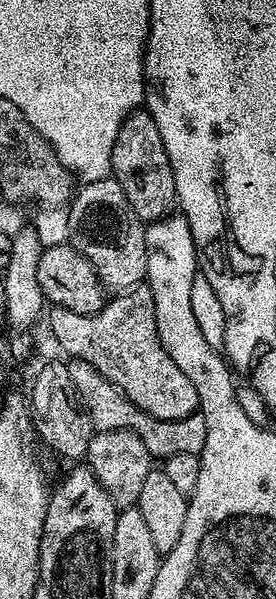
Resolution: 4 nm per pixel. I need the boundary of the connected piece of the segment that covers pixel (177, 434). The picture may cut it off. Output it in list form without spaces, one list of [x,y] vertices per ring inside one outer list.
[[[74,358],[66,361],[69,378],[85,406],[91,419],[91,426],[95,432],[108,432],[109,430],[129,430],[145,442],[145,450],[149,450],[152,458],[166,458],[173,454],[193,454],[198,456],[205,446],[205,418],[203,413],[194,412],[189,418],[180,420],[162,420],[153,418],[145,410],[138,408],[109,378],[105,378],[84,360]]]

